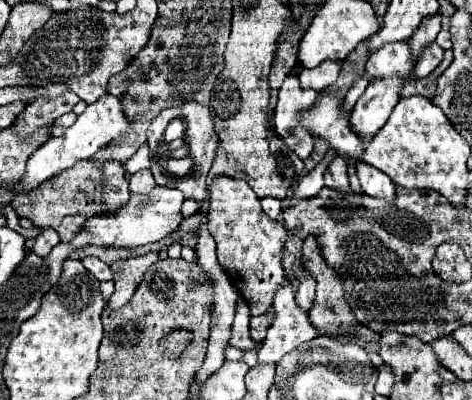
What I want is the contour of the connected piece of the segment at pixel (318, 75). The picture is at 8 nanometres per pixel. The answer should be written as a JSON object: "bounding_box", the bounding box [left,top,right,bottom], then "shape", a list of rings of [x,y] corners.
{"bounding_box":[300,61,342,91],"shape":[[[336,61],[320,63],[314,69],[302,69],[302,73],[300,73],[300,87],[302,89],[322,91],[322,89],[330,87],[338,79],[340,69],[342,69],[342,63],[336,63]]]}

